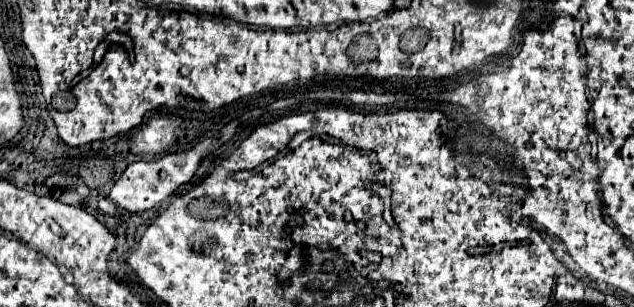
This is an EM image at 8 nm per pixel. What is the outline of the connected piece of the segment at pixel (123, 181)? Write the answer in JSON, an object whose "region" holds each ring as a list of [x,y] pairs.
{"region":[[[205,138],[203,141],[196,143],[194,147],[178,149],[174,153],[162,155],[160,159],[154,159],[154,161],[136,161],[136,163],[130,163],[124,169],[124,173],[118,177],[118,181],[114,183],[114,187],[110,191],[110,199],[118,207],[122,207],[126,211],[134,211],[134,213],[152,209],[156,203],[160,203],[160,201],[166,199],[168,195],[172,195],[178,185],[188,183],[192,179],[192,175],[198,169],[202,157],[208,155],[210,145],[212,145],[211,138]]]}

